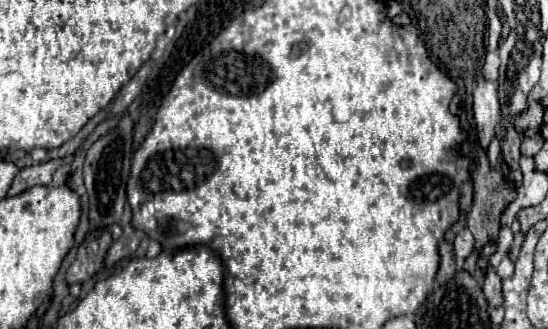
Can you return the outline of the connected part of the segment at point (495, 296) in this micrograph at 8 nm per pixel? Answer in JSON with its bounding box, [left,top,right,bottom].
[483,267,503,307]

